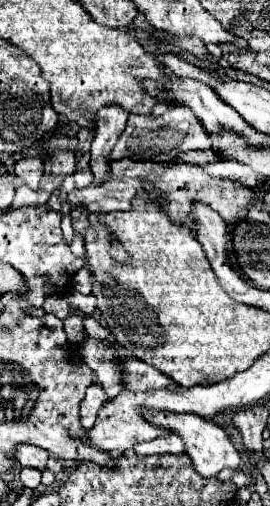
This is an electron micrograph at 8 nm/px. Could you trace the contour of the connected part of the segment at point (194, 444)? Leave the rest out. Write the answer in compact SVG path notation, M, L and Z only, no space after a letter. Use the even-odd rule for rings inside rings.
M145 413L145 417L149 417L151 425L157 425L159 429L167 429L167 431L171 431L171 433L175 433L175 435L179 435L183 439L185 453L191 457L193 469L201 477L213 477L213 475L217 475L225 467L241 469L241 455L239 455L239 451L231 443L231 439L225 433L225 429L221 429L213 421L197 417L195 413Z

